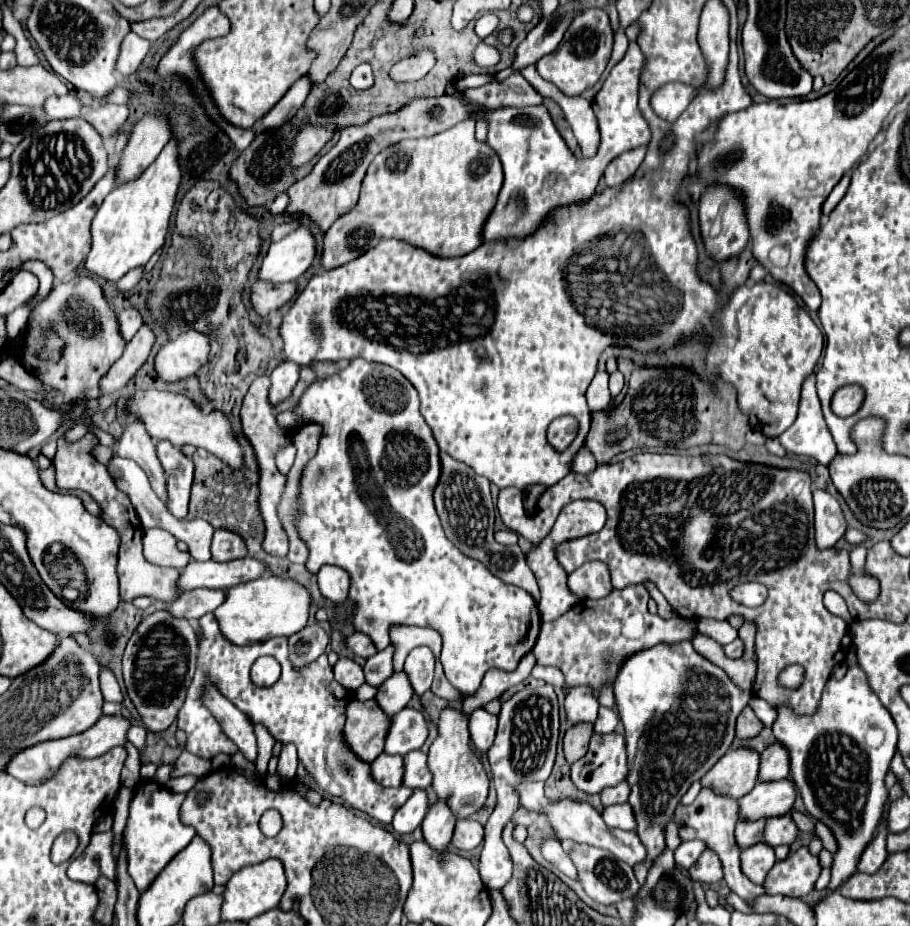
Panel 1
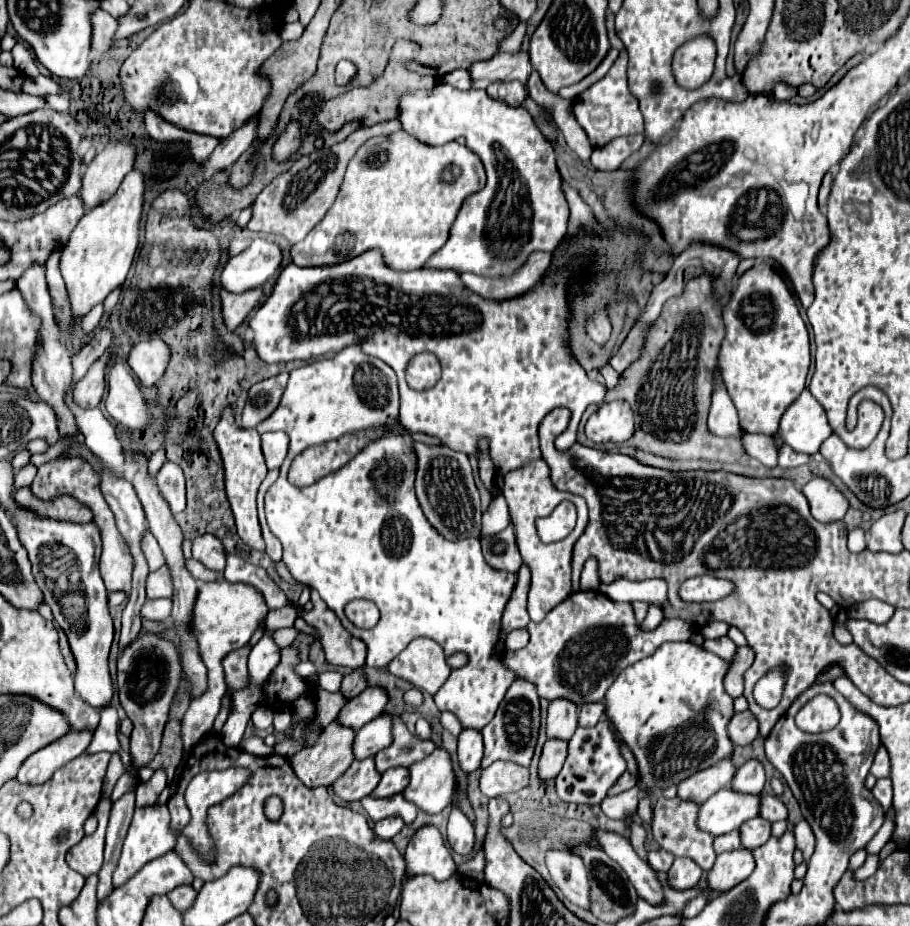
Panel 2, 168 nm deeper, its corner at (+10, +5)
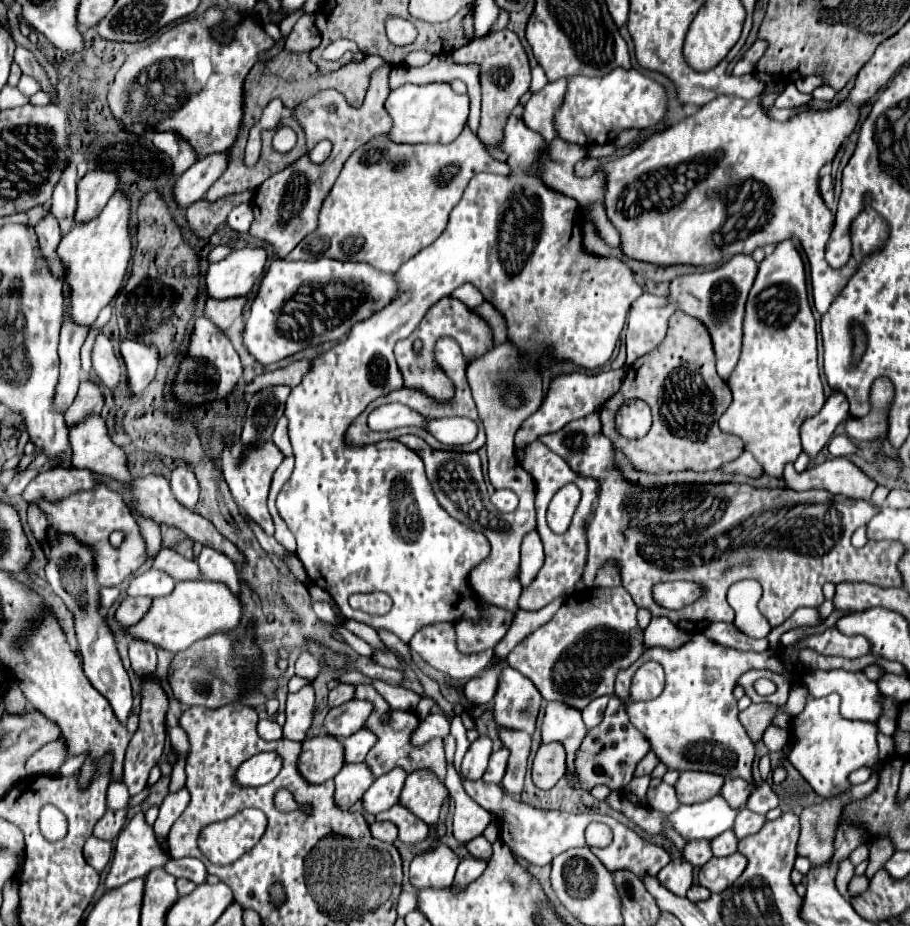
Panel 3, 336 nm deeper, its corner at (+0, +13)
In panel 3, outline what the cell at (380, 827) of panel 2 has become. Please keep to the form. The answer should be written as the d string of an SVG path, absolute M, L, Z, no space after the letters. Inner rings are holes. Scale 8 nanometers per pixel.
M375 821L371 823L371 835L379 841L393 843L397 839L397 827L391 821Z

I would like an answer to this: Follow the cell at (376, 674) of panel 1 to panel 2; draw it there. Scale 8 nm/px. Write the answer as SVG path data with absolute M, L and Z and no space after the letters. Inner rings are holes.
M357 669L357 671L353 671L351 675L345 675L343 677L343 683L341 683L341 695L349 701L349 699L353 699L353 697L357 697L367 685L365 685L365 679L363 679L363 675L361 675L363 671L361 669Z

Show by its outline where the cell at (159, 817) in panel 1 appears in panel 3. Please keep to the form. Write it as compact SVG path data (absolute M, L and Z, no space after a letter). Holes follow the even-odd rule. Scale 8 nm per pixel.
M139 811L127 825L125 829L119 833L117 837L117 845L115 845L115 857L113 857L113 865L109 869L109 875L105 879L105 887L107 889L115 889L135 877L143 877L147 875L151 869L155 867L163 867L167 863L167 851L163 847L163 841L159 841L159 837L155 835L155 829L151 825L147 825L145 821L145 813Z

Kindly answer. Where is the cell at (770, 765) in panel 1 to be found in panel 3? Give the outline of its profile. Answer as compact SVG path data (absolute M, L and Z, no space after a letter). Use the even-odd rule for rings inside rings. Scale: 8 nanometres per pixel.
M733 777L733 779L727 779L723 789L721 789L721 795L727 799L727 803L731 803L731 807L743 807L749 799L749 795L755 791L757 783L755 781L745 781L741 777Z

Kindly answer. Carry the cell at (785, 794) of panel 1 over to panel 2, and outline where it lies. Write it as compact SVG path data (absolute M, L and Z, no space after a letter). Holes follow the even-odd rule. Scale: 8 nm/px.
M721 789L699 807L697 829L717 837L739 829L743 821L757 817L761 795L745 795L733 789Z

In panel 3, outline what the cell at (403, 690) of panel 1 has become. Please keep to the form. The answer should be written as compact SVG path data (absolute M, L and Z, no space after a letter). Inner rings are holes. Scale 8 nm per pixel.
M351 699L339 707L333 707L325 717L325 729L337 739L345 739L359 731L373 711L373 703L365 699Z

